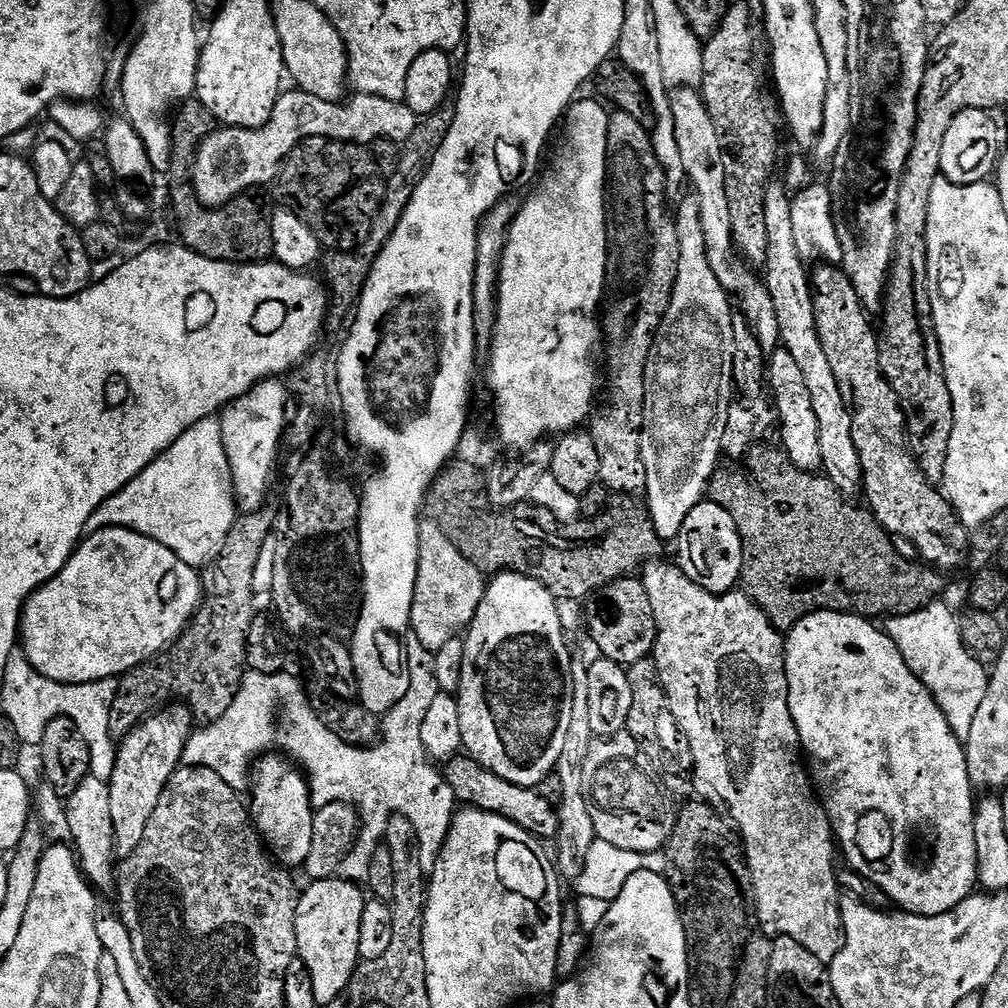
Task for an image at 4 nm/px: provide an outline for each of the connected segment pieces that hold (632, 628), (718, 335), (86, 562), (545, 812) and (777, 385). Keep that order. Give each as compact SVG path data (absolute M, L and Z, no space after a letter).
M625 578L616 580L613 584L607 584L601 588L596 600L596 613L592 616L592 640L601 657L605 660L613 660L616 664L631 666L640 664L644 659L651 657L656 651L656 639L660 631L654 618L654 606L650 604L650 594L646 594L646 586L643 579Z
M685 195L674 219L679 234L678 278L668 312L652 337L648 365L645 368L644 422L646 425L646 463L648 465L648 486L646 507L652 525L661 541L668 542L681 535L688 524L688 515L701 507L708 491L712 476L718 471L724 447L722 438L726 434L728 411L734 401L734 330L737 325L732 314L729 293L718 282L707 258L705 237L700 220L700 202L695 195Z
M103 528L92 536L81 539L76 545L76 551L62 566L62 570L53 580L48 580L41 588L37 588L27 600L24 601L24 615L22 617L22 651L35 668L46 678L57 680L63 684L93 684L95 680L110 680L119 678L140 664L163 652L169 644L176 641L188 623L192 621L200 608L202 599L202 576L197 569L190 567L178 554L166 550L158 542L146 538L129 528Z
M468 754L453 756L443 765L442 773L461 805L480 808L483 812L498 812L500 816L522 826L537 838L555 837L559 833L560 817L557 809L540 790L511 784L506 778L500 778L498 774L486 770Z
M783 346L776 348L771 353L770 361L766 366L766 380L772 383L772 396L776 399L776 410L780 414L780 436L784 439L783 451L788 453L788 459L804 472L816 472L823 462L822 447L819 446L819 424L815 416L814 404L811 401L810 392L806 388L806 381L802 376L801 367L794 362L794 357Z

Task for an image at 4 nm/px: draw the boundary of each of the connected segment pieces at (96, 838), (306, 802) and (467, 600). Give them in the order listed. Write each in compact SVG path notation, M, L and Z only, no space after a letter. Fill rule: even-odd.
M89 774L78 786L78 790L74 790L74 794L66 800L72 835L71 847L76 853L80 869L88 883L101 893L102 891L111 893L115 889L118 875L118 857L114 846L114 821L110 819L108 785L107 779Z
M261 755L250 772L251 792L250 815L257 832L260 833L261 841L267 845L271 855L285 869L299 869L310 854L310 846L314 838L312 821L314 809L309 792L309 781L305 773L299 767L289 763L283 755Z
M427 518L420 521L420 561L414 586L411 635L433 654L457 639L471 624L484 597L486 576L446 538L442 526Z

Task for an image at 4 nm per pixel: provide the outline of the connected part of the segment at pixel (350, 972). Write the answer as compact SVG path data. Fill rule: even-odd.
M345 878L314 880L307 886L309 888L305 892L303 889L296 901L296 951L309 968L317 1005L325 1006L347 993L356 973L356 935L362 926L366 896L359 883Z

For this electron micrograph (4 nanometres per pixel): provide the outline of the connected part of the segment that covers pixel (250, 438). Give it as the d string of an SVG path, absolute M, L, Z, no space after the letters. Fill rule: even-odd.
M269 378L233 400L219 417L226 456L230 458L236 506L241 513L258 512L269 503L268 491L276 476L276 455L282 452L284 429L290 415L288 400L287 387L279 379Z

